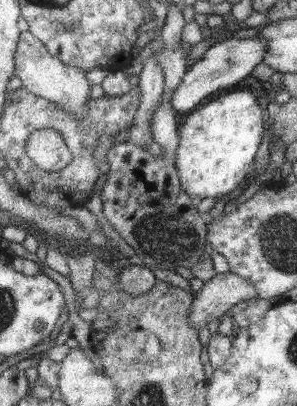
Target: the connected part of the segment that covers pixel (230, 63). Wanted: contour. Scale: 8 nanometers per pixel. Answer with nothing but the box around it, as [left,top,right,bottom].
[170,35,266,114]

